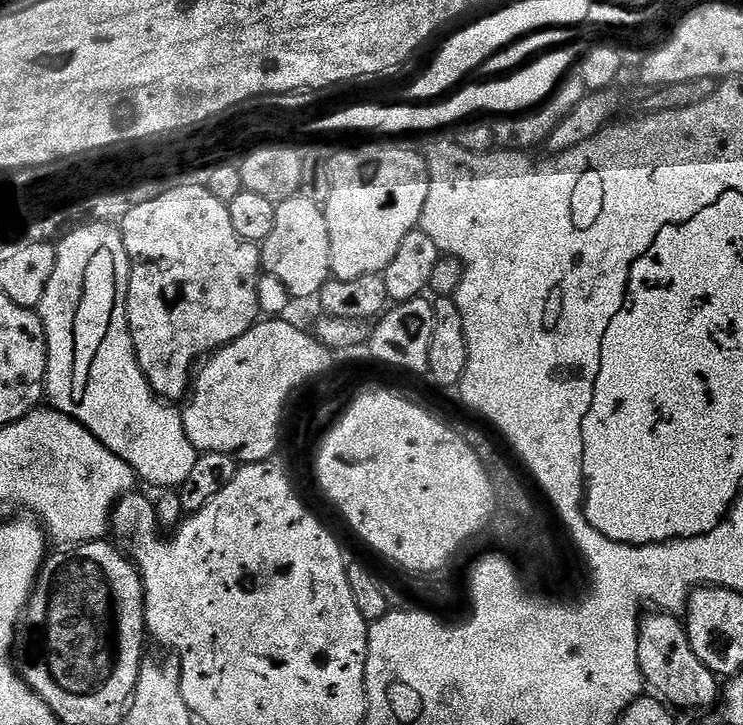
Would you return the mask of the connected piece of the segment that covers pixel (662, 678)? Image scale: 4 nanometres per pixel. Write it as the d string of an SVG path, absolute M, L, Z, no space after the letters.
M645 615L640 622L638 638L638 662L644 675L647 687L657 697L663 698L673 709L676 708L708 708L712 699L719 697L722 684L716 673L694 654L690 646L687 627L680 624L675 615Z

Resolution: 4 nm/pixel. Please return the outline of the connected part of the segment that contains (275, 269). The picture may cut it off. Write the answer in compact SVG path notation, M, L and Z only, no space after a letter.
M299 194L277 203L274 230L270 230L270 238L262 245L262 268L267 275L282 281L293 301L319 297L322 286L326 286L332 276L330 230L321 205Z

